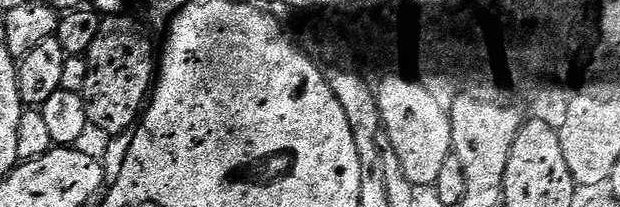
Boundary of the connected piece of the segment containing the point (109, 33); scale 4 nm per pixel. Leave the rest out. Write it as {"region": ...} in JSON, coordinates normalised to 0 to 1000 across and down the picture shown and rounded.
{"region":[[[171,77],[140,261],[144,357],[134,464],[144,599],[171,652],[206,643],[223,599],[250,411],[247,217],[205,77]]]}

